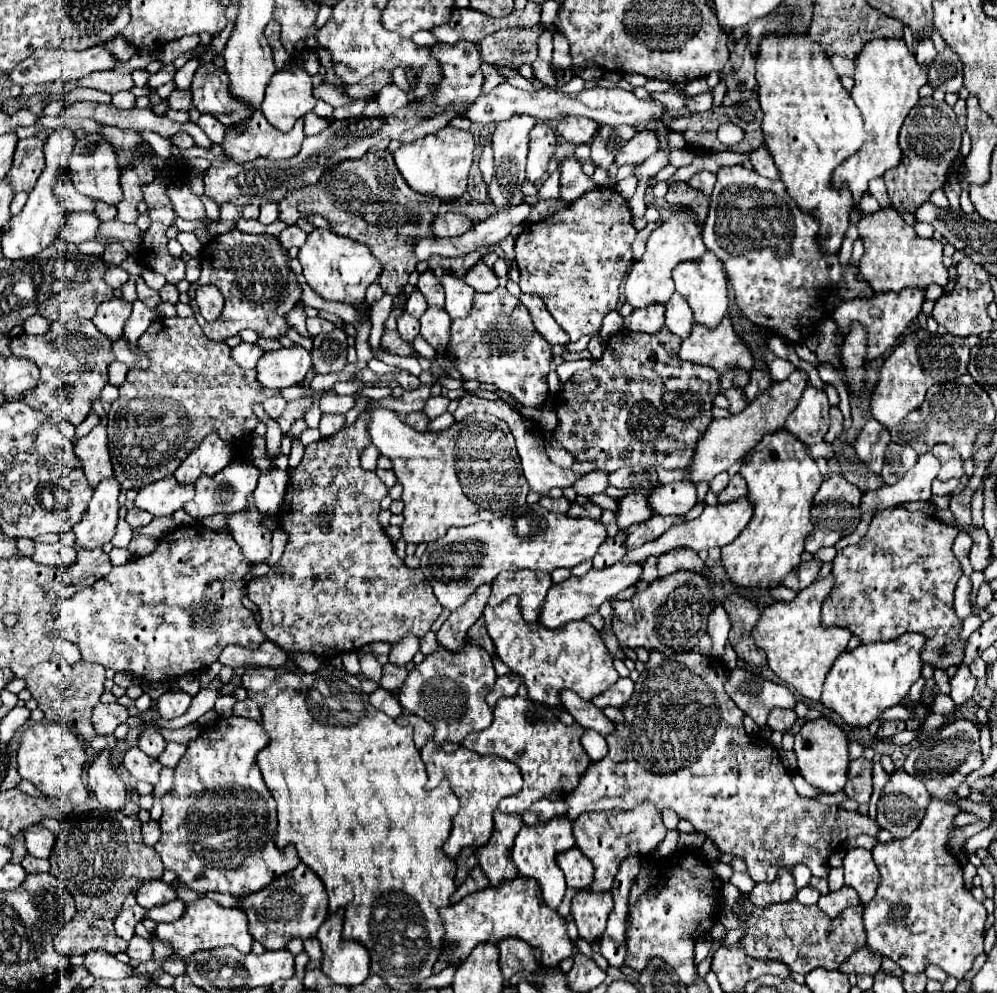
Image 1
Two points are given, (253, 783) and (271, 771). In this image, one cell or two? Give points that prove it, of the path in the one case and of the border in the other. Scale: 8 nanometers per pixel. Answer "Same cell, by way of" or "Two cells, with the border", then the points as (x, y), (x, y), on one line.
Two cells, with the border (266, 732), (269, 735), (269, 745), (266, 745), (258, 753), (256, 763), (271, 798), (275, 799), (277, 815)

